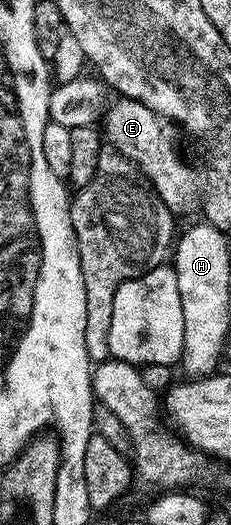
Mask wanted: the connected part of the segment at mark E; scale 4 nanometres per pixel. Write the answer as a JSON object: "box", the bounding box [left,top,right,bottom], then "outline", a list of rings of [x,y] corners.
{"box":[102,96,202,216],"outline":[[[120,96],[115,100],[117,102],[113,101],[102,115],[102,134],[107,145],[140,169],[141,175],[147,178],[171,214],[180,216],[192,214],[195,210],[197,213],[202,206],[202,174],[190,163],[184,162],[183,156],[176,151],[173,123],[132,98]]]}

